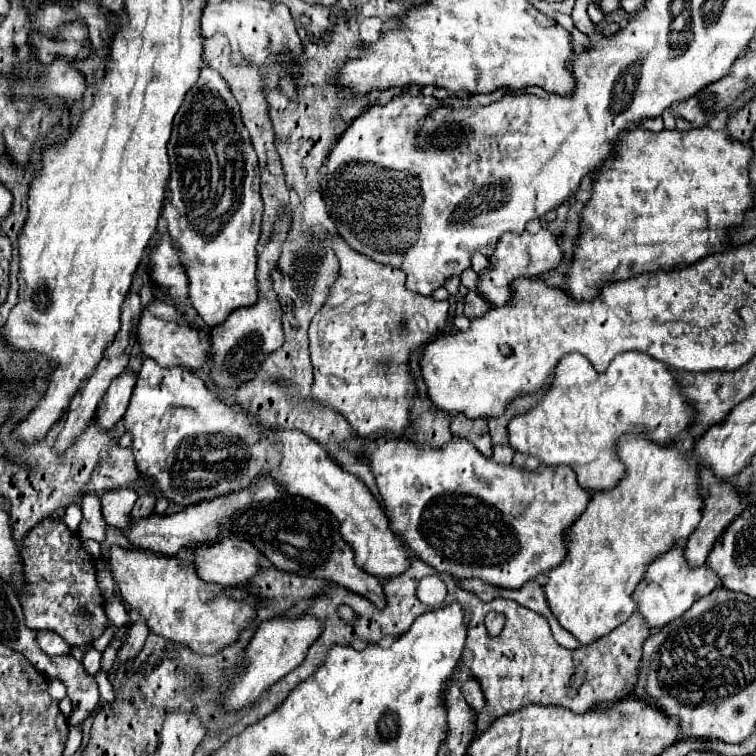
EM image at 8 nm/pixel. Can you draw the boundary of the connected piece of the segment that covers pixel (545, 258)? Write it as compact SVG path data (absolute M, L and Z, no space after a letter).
M539 230L535 234L531 232L523 232L523 234L501 234L495 252L489 256L489 268L479 274L479 296L483 300L487 300L493 306L503 306L509 300L509 282L515 278L535 278L551 268L555 268L561 260L561 252L559 246L555 244L555 236L549 230Z

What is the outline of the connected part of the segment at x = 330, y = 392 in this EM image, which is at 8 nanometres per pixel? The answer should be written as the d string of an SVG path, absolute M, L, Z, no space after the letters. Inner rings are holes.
M331 236L329 240L341 262L341 270L329 290L327 304L323 304L309 326L309 350L315 368L313 398L325 406L329 404L339 410L361 436L383 428L387 428L387 432L403 434L411 424L409 410L413 402L413 394L409 394L409 386L413 384L409 372L409 354L423 348L441 330L445 330L449 302L433 300L431 296L407 290L405 274L401 270L389 264L379 264L365 254L355 252L339 236Z

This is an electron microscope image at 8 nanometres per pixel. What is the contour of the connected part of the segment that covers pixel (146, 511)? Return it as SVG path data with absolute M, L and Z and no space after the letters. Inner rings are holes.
M145 494L145 496L139 496L133 510L131 510L131 518L133 520L139 520L139 518L149 518L151 512L153 512L153 506L155 506L155 496L153 494Z

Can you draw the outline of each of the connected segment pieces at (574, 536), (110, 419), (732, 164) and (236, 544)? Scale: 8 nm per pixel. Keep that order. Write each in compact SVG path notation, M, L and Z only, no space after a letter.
M625 434L619 438L619 442L615 442L615 448L617 448L617 456L619 460L625 464L625 474L623 478L619 480L619 484L611 490L599 490L599 492L593 492L585 512L575 520L575 524L571 524L571 530L565 534L565 546L567 546L567 556L563 560L563 564L559 564L557 568L549 570L549 578L547 578L547 584L545 584L545 598L547 598L547 604L553 612L553 616L559 620L559 624L569 630L581 644L593 644L597 642L599 638L607 636L611 630L615 630L619 624L623 624L637 608L637 602L631 598L637 584L643 580L645 576L645 570L647 566L651 564L651 560L659 554L663 554L667 548L671 548L673 542L685 542L691 532L697 528L699 520L701 520L701 512L703 512L703 500L701 500L701 494L699 494L699 458L691 452L679 452L675 444L669 444L669 446L657 446L653 440L649 440L647 436L639 436L639 434Z
M125 368L109 386L107 394L103 396L99 408L97 408L97 422L109 430L113 428L125 414L127 406L129 406L129 398L133 394L137 382L137 374L129 368Z
M639 126L621 134L611 158L601 166L593 182L591 200L579 214L573 264L567 270L561 290L575 296L575 300L593 300L609 282L643 272L689 266L709 254L721 252L723 244L727 244L727 234L743 222L743 214L753 206L753 190L747 176L749 160L751 148L731 138L727 130L649 132Z
M227 536L219 542L193 546L195 572L205 582L223 586L243 586L259 570L261 554L247 540Z

